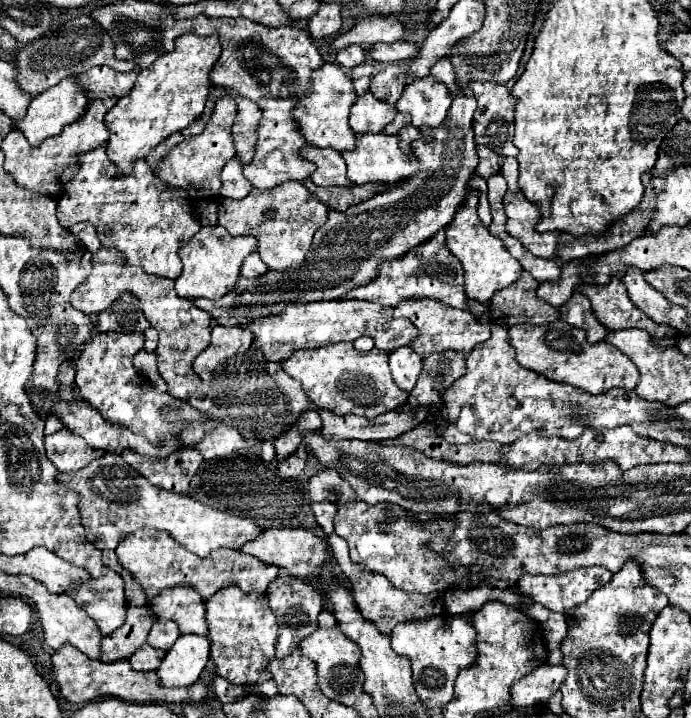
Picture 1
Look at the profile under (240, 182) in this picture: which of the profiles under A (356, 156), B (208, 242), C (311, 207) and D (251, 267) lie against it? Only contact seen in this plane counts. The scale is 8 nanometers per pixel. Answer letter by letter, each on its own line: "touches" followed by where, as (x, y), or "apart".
A: apart
B: apart
C: touches (236, 199)
D: apart

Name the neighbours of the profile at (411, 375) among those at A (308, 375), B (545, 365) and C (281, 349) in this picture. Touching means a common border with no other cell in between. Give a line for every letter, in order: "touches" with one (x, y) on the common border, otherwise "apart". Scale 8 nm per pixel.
A: touches (392, 376)
B: apart
C: touches (398, 348)

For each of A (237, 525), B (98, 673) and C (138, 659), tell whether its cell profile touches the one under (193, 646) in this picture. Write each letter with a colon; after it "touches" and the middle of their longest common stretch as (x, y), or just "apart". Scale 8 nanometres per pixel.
A: apart
B: touches (158, 680)
C: touches (160, 660)

